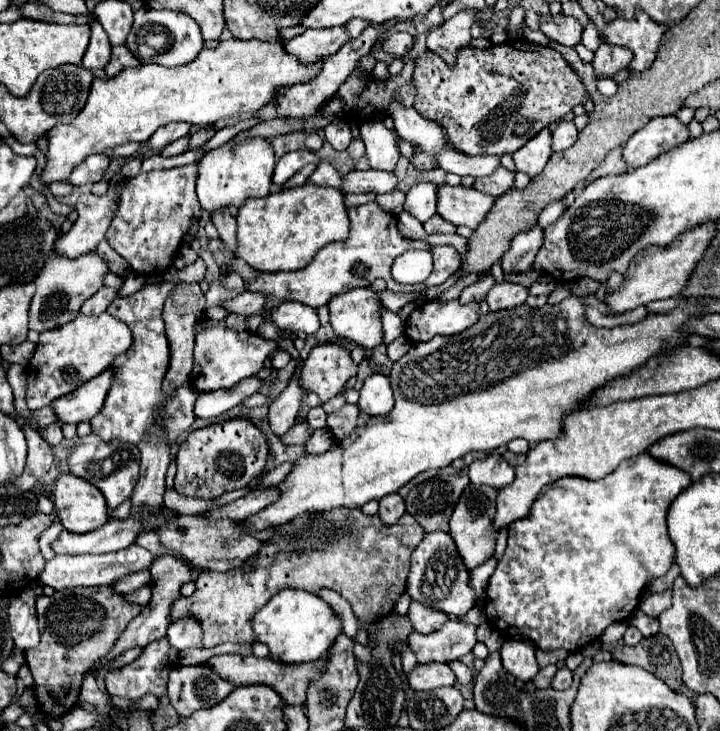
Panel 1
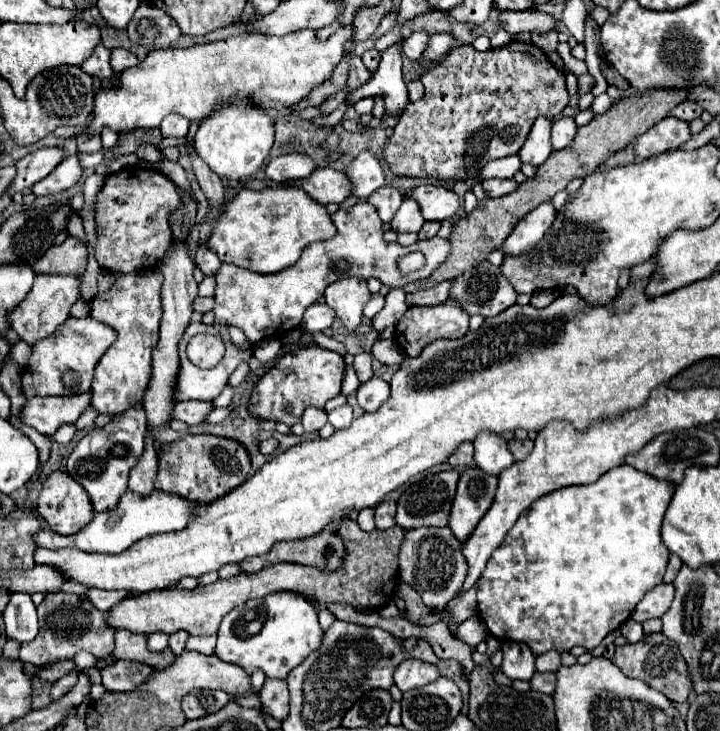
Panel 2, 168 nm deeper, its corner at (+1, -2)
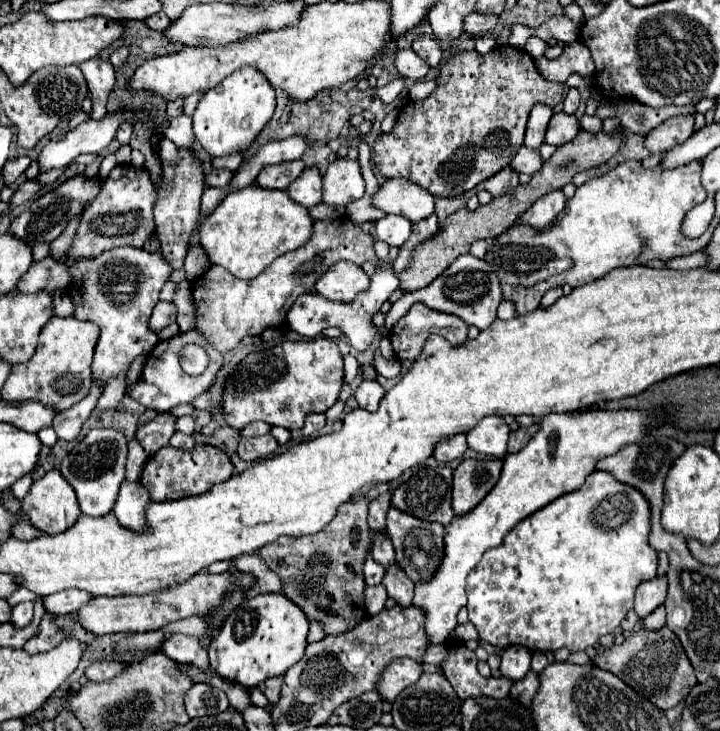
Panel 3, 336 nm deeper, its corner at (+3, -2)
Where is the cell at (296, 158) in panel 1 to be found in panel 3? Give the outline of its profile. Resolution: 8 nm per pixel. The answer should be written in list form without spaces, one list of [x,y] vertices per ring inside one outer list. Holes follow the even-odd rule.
[[[302,160],[294,162],[282,162],[274,166],[264,166],[264,170],[258,174],[256,184],[260,188],[270,188],[270,190],[286,190],[292,180],[296,180],[306,164]]]

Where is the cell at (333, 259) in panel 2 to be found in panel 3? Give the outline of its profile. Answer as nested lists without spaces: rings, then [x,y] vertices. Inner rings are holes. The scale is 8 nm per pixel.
[[[348,218],[314,222],[312,238],[306,246],[276,258],[260,276],[252,280],[240,280],[220,266],[210,266],[192,286],[196,308],[194,330],[198,330],[218,352],[224,354],[246,336],[258,336],[266,328],[284,326],[284,316],[292,302],[310,292],[316,280],[338,260],[350,260],[358,266],[366,260],[378,260],[372,248],[372,236],[364,234],[362,228],[348,222]]]

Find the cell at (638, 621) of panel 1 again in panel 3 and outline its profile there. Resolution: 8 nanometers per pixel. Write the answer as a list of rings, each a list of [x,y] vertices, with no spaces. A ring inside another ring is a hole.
[[[664,604],[658,606],[650,616],[644,618],[644,628],[648,628],[648,630],[658,630],[664,624],[666,624],[666,608],[664,608]]]

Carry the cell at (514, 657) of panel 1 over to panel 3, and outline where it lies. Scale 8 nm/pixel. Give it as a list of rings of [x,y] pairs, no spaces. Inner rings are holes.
[[[510,646],[502,654],[500,672],[502,672],[504,678],[520,680],[530,670],[530,660],[532,660],[532,652],[528,648],[524,648],[524,646]]]

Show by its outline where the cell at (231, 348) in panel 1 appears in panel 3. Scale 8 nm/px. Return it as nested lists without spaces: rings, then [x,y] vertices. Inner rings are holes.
[[[184,332],[184,334],[178,334],[170,340],[162,340],[156,344],[156,348],[148,354],[148,360],[144,364],[144,370],[138,378],[138,382],[134,382],[132,386],[126,388],[126,394],[134,400],[138,400],[140,404],[144,404],[146,408],[154,408],[158,412],[168,412],[170,408],[178,406],[178,404],[190,404],[196,396],[200,396],[202,392],[208,390],[208,386],[214,382],[214,376],[216,376],[216,370],[220,370],[224,362],[224,356],[214,350],[198,332]],[[186,344],[198,344],[206,350],[210,362],[206,366],[206,370],[200,374],[200,376],[190,376],[186,374],[182,368],[180,368],[180,362],[178,362],[178,354],[180,350],[186,346]]]

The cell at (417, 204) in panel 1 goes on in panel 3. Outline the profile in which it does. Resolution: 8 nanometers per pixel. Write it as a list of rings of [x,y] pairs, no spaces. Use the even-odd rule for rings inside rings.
[[[388,214],[376,222],[376,238],[384,240],[388,246],[400,248],[412,232],[412,224],[404,216]]]

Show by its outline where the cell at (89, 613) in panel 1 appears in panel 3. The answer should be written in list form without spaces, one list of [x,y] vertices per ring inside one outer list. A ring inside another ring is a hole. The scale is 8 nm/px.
[[[44,614],[36,636],[32,636],[26,644],[24,650],[30,654],[36,652],[48,652],[56,644],[60,644],[64,638],[76,638],[84,642],[94,642],[94,634],[88,634],[80,624],[76,614],[66,614],[66,616],[54,616],[54,614]]]

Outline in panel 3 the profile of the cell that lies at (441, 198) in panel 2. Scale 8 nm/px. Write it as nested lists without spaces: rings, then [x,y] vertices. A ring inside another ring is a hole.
[[[404,178],[386,180],[372,196],[372,206],[384,214],[400,214],[416,224],[434,212],[434,198],[428,194],[428,190],[420,190],[420,186]]]

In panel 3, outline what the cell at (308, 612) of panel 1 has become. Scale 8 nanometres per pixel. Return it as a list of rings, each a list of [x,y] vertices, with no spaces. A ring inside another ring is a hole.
[[[256,594],[226,618],[218,636],[210,642],[210,664],[222,678],[252,688],[294,666],[306,650],[306,634],[308,618],[294,602],[284,594]]]

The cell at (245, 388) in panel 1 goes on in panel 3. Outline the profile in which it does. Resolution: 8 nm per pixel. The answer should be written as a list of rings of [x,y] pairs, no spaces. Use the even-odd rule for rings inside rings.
[[[158,414],[154,420],[142,424],[136,428],[134,438],[140,442],[140,446],[148,452],[154,454],[156,450],[164,448],[174,434],[174,422],[176,418],[170,414]]]

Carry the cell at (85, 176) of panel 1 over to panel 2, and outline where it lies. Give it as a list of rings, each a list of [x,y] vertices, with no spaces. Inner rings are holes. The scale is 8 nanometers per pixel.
[[[74,154],[64,158],[46,178],[36,182],[32,186],[32,192],[36,196],[46,196],[60,190],[68,190],[68,188],[74,188],[82,180],[82,176],[84,176],[84,168],[80,166],[78,154]]]

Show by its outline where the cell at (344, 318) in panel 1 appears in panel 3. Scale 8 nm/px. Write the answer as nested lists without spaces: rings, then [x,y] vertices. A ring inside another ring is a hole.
[[[340,260],[332,268],[328,268],[320,282],[316,282],[316,292],[328,300],[350,302],[358,292],[366,290],[368,286],[370,278],[360,266],[356,266],[354,262]]]

